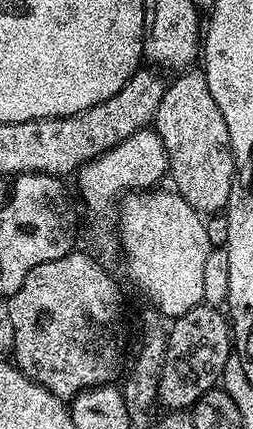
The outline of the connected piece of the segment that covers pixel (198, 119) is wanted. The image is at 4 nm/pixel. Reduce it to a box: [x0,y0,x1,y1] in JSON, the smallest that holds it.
[153,67,235,215]

